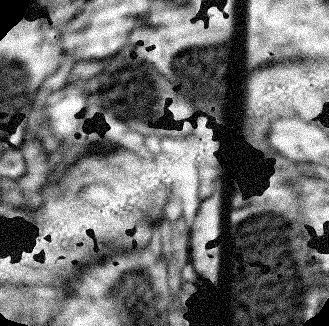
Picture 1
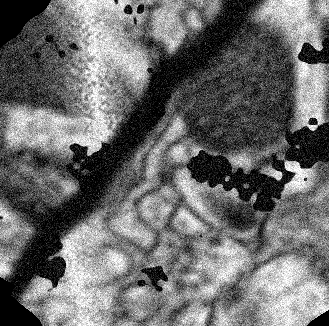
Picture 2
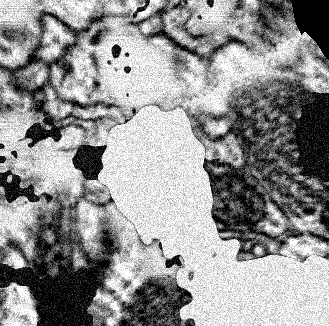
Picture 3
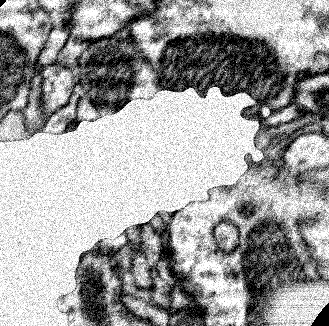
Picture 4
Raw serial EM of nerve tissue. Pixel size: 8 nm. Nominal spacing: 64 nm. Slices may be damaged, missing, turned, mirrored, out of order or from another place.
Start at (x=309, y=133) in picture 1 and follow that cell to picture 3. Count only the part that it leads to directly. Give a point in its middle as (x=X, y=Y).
(x=301, y=250)

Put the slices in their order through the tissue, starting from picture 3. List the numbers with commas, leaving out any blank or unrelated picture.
3, 2, 4, 1

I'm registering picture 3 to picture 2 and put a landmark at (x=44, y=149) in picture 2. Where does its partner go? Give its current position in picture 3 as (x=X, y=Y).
(x=105, y=270)

